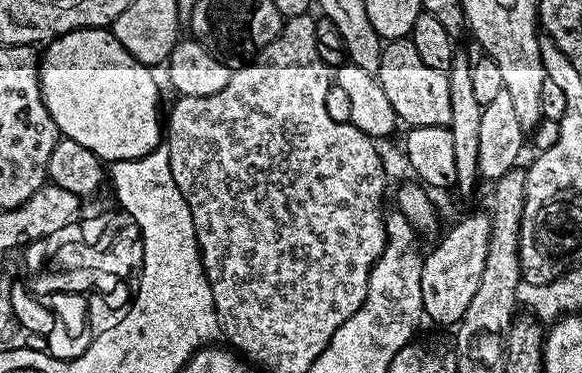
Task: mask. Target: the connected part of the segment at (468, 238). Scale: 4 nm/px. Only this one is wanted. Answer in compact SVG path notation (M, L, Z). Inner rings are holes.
M490 213L471 214L463 218L435 247L426 251L421 268L424 315L445 326L458 325L473 300L485 269L490 240Z

